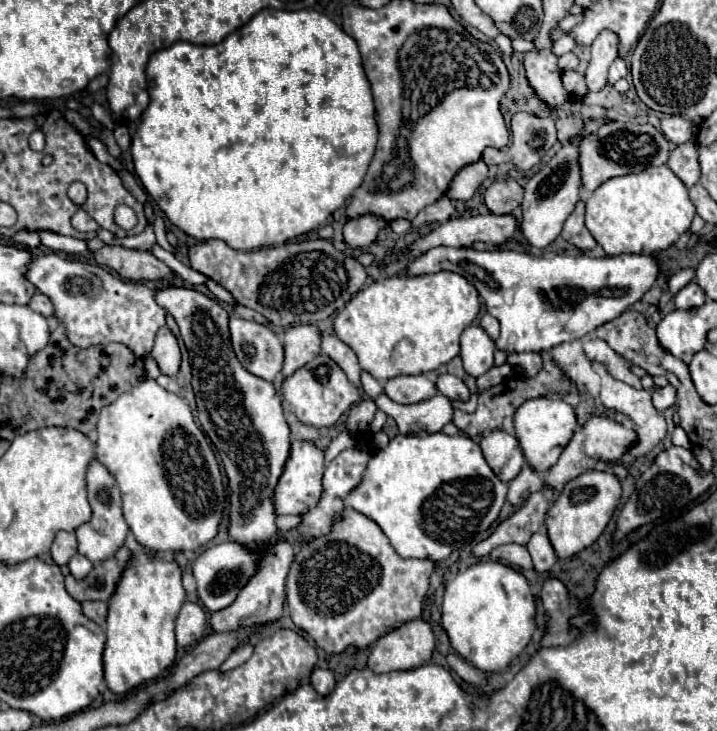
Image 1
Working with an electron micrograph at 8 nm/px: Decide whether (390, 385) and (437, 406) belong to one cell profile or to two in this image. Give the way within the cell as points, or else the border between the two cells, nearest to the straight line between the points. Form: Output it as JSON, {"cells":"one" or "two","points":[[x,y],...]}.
{"cells":"two","points":[[384,393],[391,400],[393,400],[393,402],[399,404],[416,404],[422,402],[423,400],[433,398],[433,396],[436,396],[438,393]]}

